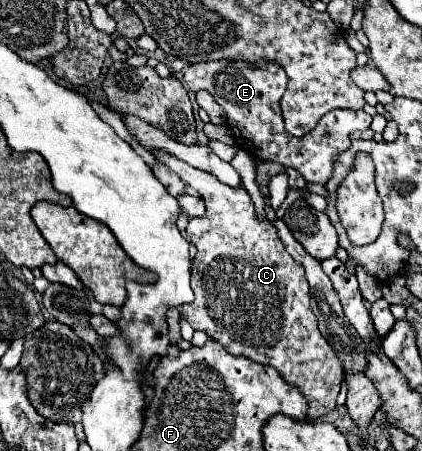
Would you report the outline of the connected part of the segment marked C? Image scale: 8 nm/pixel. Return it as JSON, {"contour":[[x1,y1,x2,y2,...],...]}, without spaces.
{"contour":[[153,150,153,156,163,162,165,166,169,166,173,172,179,174,179,178,183,182,187,182,193,190,197,190,197,194,203,198,205,202,205,214,201,218,191,218,189,220,189,226,187,226,187,238,189,242,195,244,197,248,197,256,193,260,193,268,191,268,191,288,195,295,195,302,189,304,189,306,183,306,181,312,187,312,189,316,189,324,193,326,193,330,203,330,205,334,209,334,211,340,217,340,229,354,235,354,235,356,245,356,253,362,259,362,259,364,267,364,267,366,273,366,289,384,297,386,301,390,301,394,305,396,309,408,307,408,307,420,315,420,315,418,321,418,325,414,329,414,333,408,335,408,335,400,337,400,337,394,341,390,341,380,343,380,343,362,337,358,337,354,333,352,331,344,321,336,319,328,317,328,317,320,315,320,315,314,311,312,309,308,309,284,303,276,303,268,299,268,299,264,295,264,295,260,291,260,291,256,287,256,287,250,279,244,279,236,275,234,275,228,271,226,269,220,257,220,255,216,255,208,251,206,251,196,247,194,245,188,233,188,233,186,227,186,223,182,219,182,215,176,211,176,209,172,203,172,203,170,197,170,197,168,191,168,189,164,183,164,179,158,167,154,167,152,155,152]]}

